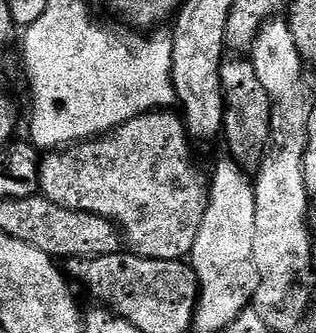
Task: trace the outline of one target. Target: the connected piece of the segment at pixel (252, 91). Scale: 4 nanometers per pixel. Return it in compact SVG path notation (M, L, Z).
M245 55L226 56L221 62L219 79L225 100L223 141L229 144L228 156L242 169L255 171L261 166L271 135L271 99L267 95L267 87L263 87L252 60Z

